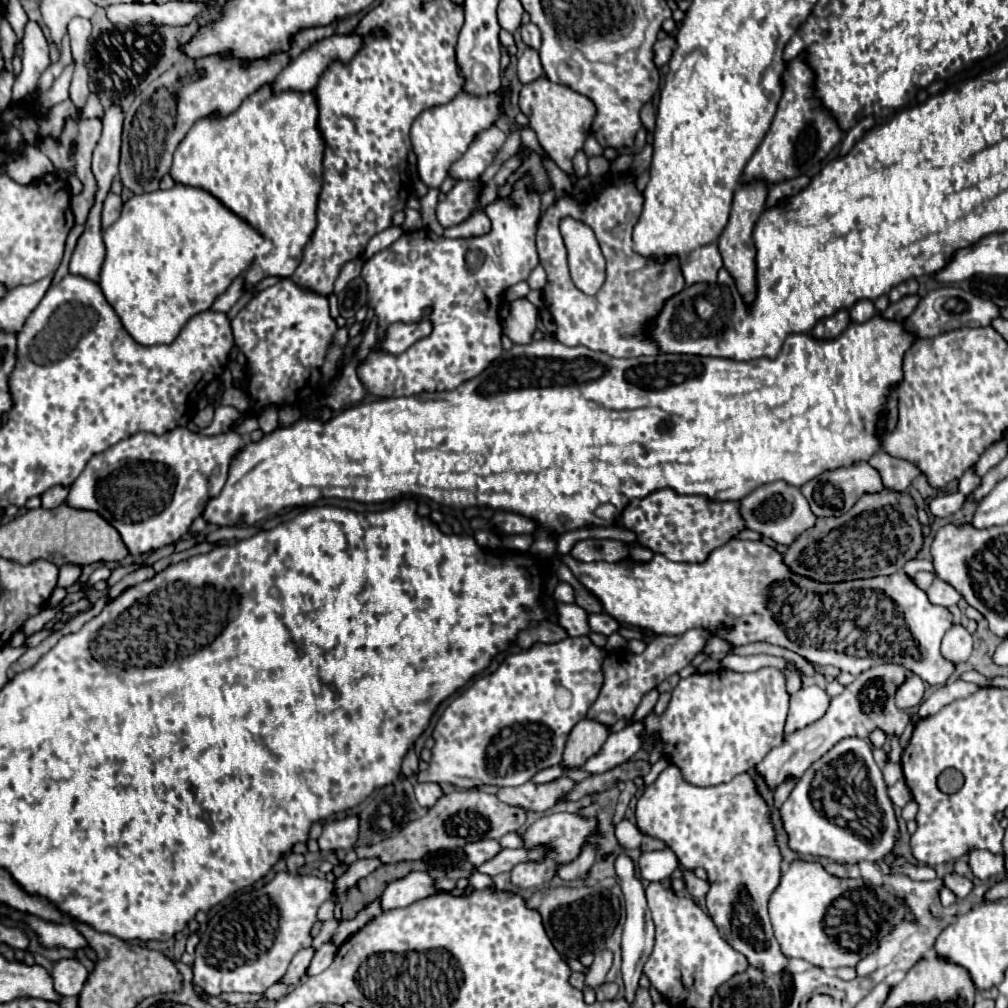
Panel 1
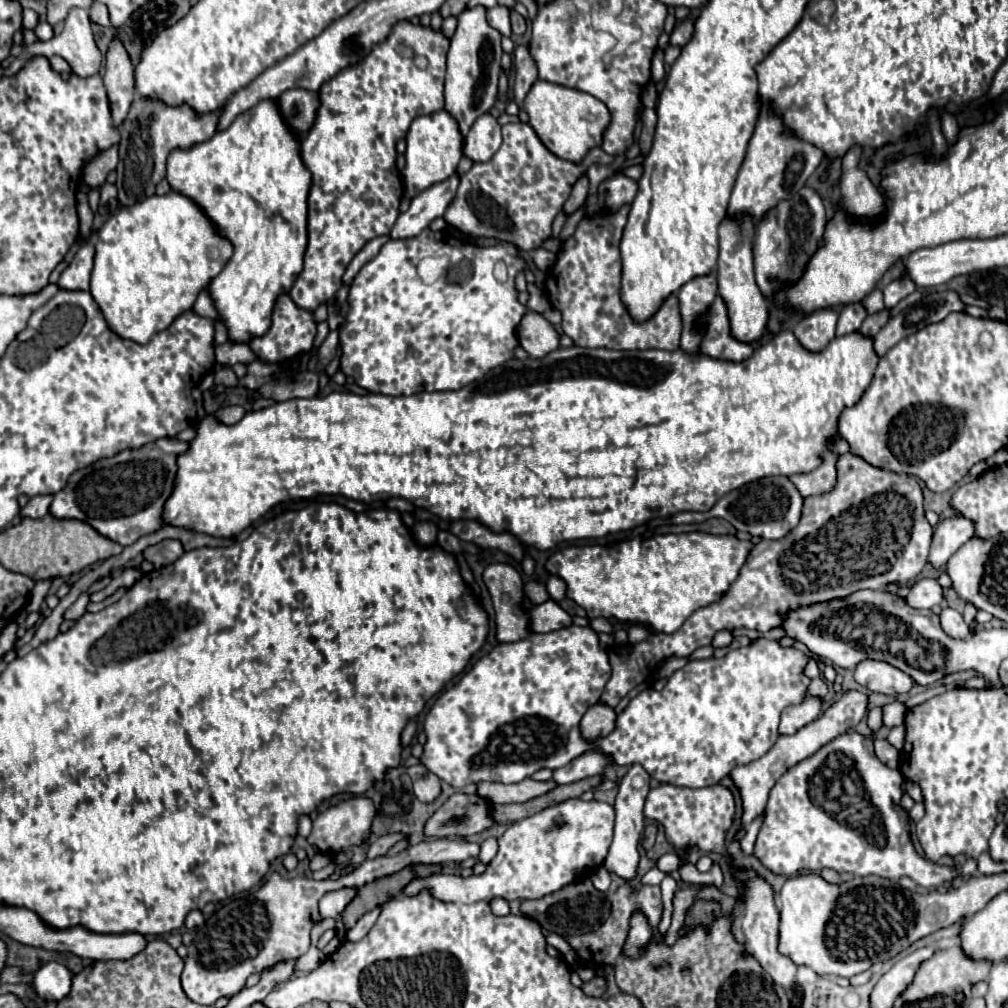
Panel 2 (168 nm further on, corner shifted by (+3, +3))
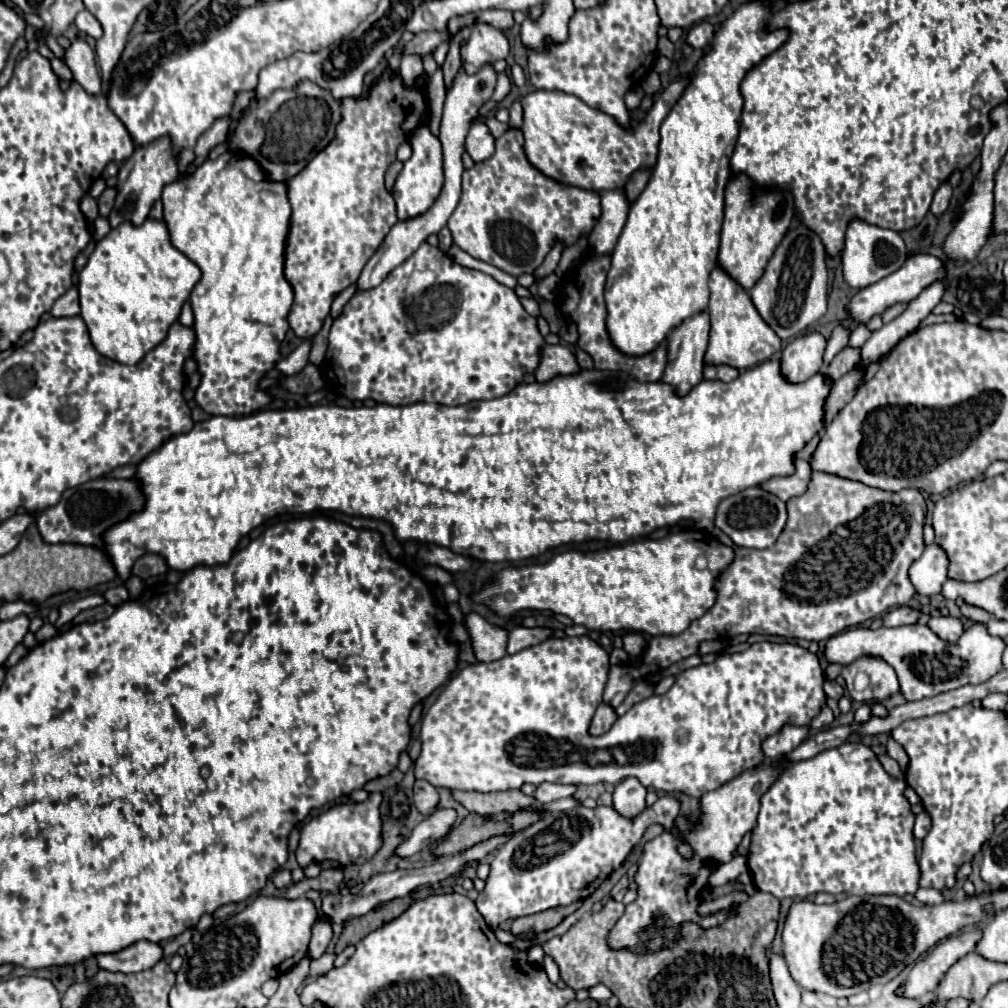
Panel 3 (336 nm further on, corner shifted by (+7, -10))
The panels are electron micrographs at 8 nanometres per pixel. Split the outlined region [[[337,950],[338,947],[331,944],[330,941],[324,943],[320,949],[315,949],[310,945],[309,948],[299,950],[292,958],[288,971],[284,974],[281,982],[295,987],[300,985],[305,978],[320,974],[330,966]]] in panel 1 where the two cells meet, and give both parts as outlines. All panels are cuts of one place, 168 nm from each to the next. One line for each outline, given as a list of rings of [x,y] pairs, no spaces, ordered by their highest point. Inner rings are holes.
[[[330,941],[324,943],[320,949],[317,949],[316,954],[312,957],[310,967],[306,969],[306,978],[310,976],[316,976],[323,970],[326,970],[332,963],[334,956],[338,950],[336,945],[331,944]]]
[[[311,945],[309,948],[299,950],[294,958],[292,958],[288,966],[288,971],[284,974],[281,982],[284,982],[291,987],[300,985],[301,981],[306,978],[306,969],[310,967],[312,957],[316,952],[317,949],[313,948]]]

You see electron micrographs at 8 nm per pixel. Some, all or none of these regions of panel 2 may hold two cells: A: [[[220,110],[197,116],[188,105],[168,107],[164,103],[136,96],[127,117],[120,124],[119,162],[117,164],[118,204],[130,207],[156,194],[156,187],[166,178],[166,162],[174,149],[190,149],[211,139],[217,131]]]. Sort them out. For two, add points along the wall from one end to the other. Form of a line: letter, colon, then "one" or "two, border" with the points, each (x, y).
A: one

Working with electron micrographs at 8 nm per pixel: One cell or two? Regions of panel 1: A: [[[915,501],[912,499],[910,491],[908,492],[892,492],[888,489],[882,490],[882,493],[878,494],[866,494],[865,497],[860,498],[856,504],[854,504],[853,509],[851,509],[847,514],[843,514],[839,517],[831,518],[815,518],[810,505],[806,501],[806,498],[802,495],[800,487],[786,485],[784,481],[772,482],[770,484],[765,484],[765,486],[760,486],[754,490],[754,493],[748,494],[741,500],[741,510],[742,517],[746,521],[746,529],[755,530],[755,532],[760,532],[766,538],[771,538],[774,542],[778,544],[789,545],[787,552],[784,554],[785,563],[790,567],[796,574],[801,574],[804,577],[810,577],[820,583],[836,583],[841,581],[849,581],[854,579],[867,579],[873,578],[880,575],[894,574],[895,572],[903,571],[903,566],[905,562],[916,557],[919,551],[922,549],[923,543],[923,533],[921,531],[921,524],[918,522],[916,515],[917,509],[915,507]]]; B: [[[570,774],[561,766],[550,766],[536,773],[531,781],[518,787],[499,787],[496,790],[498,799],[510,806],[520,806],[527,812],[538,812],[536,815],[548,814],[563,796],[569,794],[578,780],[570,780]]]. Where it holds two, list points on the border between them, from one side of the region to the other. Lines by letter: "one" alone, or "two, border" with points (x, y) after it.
A: two, border (816, 518), (815, 522), (808, 529), (788, 544)
B: two, border (567, 773), (544, 783), (531, 781)

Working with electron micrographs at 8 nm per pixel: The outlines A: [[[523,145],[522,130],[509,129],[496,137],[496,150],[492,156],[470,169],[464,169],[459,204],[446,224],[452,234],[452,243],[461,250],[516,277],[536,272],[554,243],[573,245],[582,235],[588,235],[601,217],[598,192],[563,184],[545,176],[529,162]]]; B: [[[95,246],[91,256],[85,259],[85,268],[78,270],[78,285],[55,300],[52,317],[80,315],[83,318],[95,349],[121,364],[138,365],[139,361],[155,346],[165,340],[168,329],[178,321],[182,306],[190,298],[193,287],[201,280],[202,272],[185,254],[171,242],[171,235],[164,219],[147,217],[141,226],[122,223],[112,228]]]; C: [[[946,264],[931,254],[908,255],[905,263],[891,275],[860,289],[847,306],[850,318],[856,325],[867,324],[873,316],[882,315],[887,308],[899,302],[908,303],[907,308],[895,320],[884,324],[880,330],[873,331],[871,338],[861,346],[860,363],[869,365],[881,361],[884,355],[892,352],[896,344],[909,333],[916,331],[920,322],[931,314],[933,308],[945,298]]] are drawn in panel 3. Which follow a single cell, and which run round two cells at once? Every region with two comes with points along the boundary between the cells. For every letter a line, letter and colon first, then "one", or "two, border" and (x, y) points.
A: one
B: two, border (78, 285), (79, 300), (80, 314)
C: two, border (944, 282), (936, 280), (908, 303)

